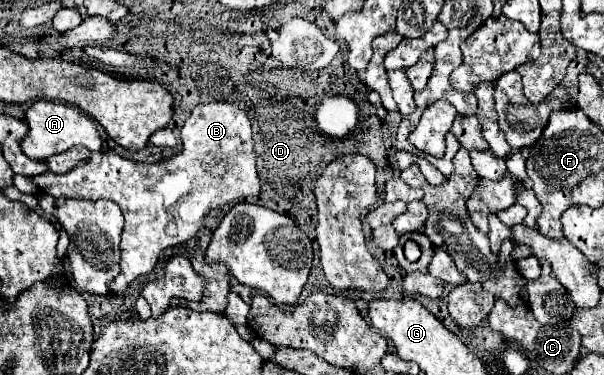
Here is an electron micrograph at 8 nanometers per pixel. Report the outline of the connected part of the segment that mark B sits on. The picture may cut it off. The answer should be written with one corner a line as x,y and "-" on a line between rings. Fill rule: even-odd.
209,102
209,104
199,104
193,108
191,116
187,118
183,130
181,130
181,140
183,140
183,150
181,154
161,160
157,164
143,164
143,162
133,162
127,158
121,158
115,152
95,152
91,158
77,168
73,168
67,174
53,174
45,172
41,176
35,176
33,182
47,194
55,198
83,198
83,200
113,200
119,204
123,216
125,216
125,228
123,228
123,238
121,238
121,272
119,276
113,278
109,292
113,296
123,294
129,284
145,274
151,272
159,260
159,254
165,248
171,248
173,244
181,244
191,240
199,228
203,226
203,218
227,204
227,202
241,202
251,196
257,196
261,192
261,180
257,174
257,156
253,150
253,138
251,138
251,122
247,114
227,102

